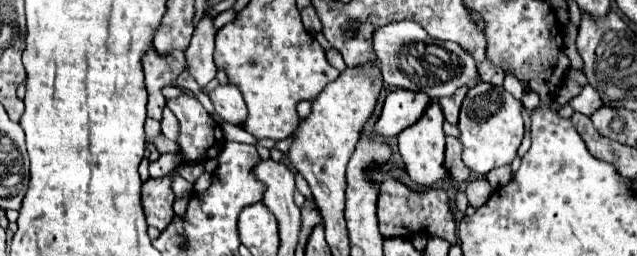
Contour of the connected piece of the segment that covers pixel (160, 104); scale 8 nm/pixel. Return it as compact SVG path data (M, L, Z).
M152 48L146 52L142 64L144 64L144 76L148 88L148 118L162 120L162 110L166 106L162 88L174 84L176 78L186 68L184 52L174 52L170 54L170 58L158 58L158 52Z

